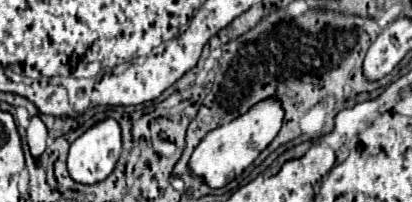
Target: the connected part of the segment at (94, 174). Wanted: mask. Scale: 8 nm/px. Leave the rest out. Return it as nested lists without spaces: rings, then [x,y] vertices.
[[[106,119],[88,129],[70,145],[68,173],[76,183],[94,185],[104,181],[120,157],[120,125]]]

